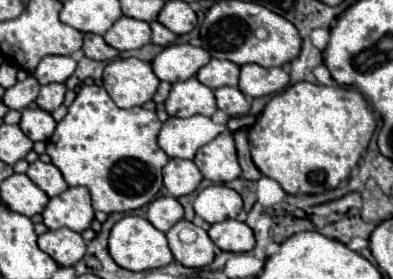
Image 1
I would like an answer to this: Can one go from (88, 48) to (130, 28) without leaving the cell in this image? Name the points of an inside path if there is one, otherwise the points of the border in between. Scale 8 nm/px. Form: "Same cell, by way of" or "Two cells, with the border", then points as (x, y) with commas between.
Two cells, with the border (104, 36), (105, 41), (109, 45), (111, 45), (111, 47), (118, 49), (120, 52)

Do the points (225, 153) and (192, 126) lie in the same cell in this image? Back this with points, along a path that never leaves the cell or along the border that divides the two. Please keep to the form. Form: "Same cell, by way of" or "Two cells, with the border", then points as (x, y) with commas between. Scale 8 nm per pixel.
Two cells, with the border (193, 160), (197, 151), (203, 145), (207, 145), (217, 135), (228, 130)

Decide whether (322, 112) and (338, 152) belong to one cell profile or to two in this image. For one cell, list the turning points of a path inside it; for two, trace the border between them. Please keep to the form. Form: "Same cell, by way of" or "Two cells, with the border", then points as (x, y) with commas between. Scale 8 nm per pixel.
Same cell, by way of (324, 136)

